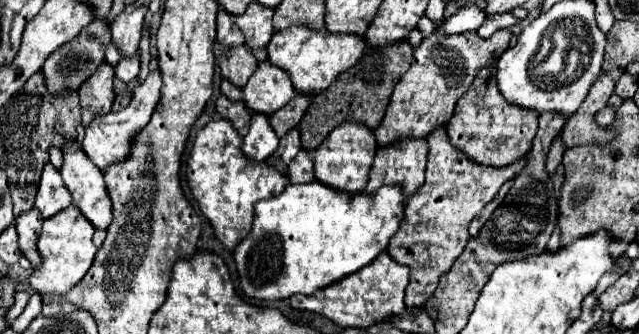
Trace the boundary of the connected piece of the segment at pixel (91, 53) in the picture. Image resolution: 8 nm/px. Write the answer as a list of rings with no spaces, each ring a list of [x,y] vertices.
[[[95,19],[91,25],[81,29],[77,37],[67,41],[67,45],[55,49],[55,53],[51,53],[51,57],[47,57],[47,61],[41,67],[47,91],[51,95],[61,95],[67,89],[79,91],[79,87],[87,81],[87,77],[91,77],[91,73],[95,73],[95,69],[105,61],[105,47],[109,45],[109,41],[111,41],[109,23],[103,19]]]

